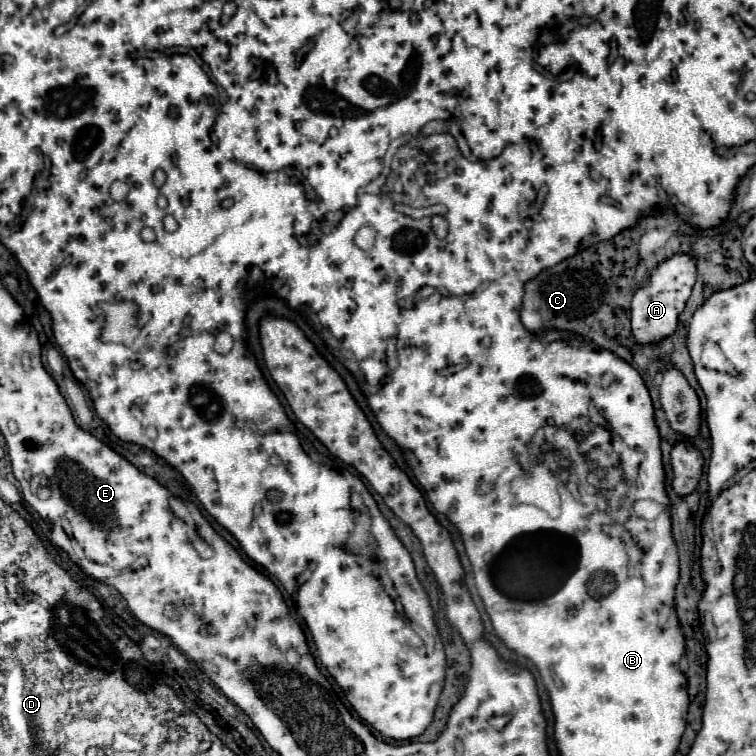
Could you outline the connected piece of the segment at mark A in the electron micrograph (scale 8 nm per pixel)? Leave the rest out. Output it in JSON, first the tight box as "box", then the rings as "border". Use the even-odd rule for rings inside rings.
{"box":[632,254,696,344],"border":[[[674,254],[662,260],[650,274],[648,282],[634,292],[632,298],[632,332],[640,344],[650,344],[666,338],[678,326],[678,316],[696,282],[696,258],[690,254]]]}

